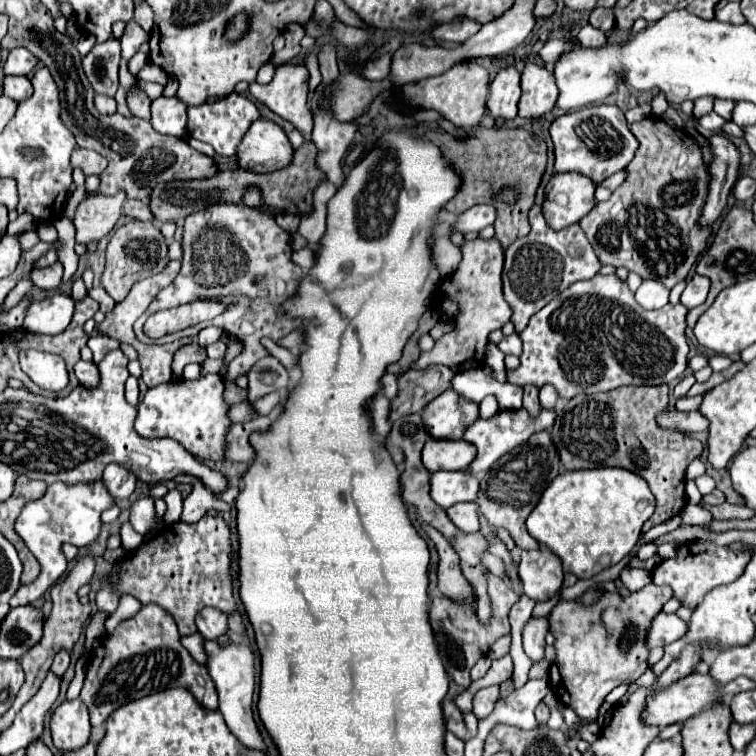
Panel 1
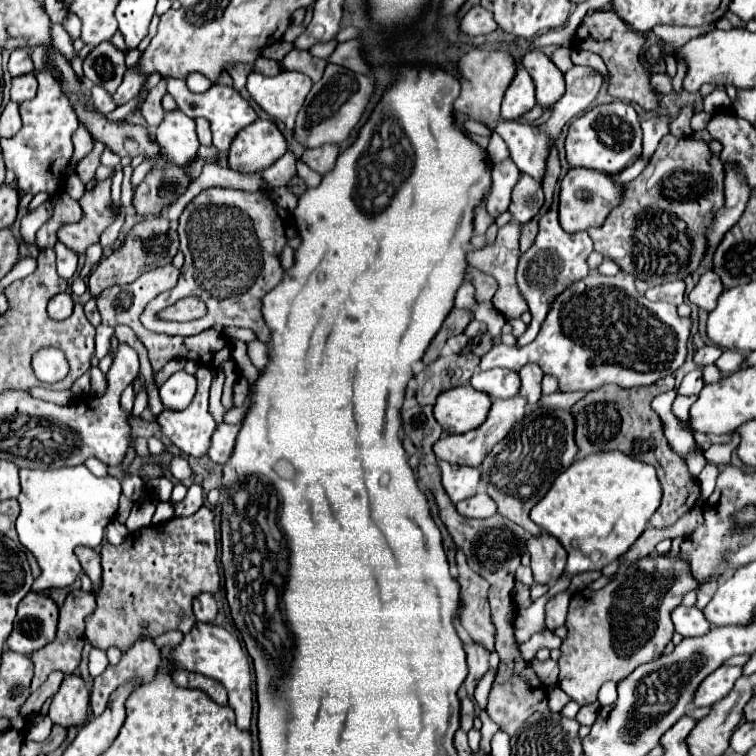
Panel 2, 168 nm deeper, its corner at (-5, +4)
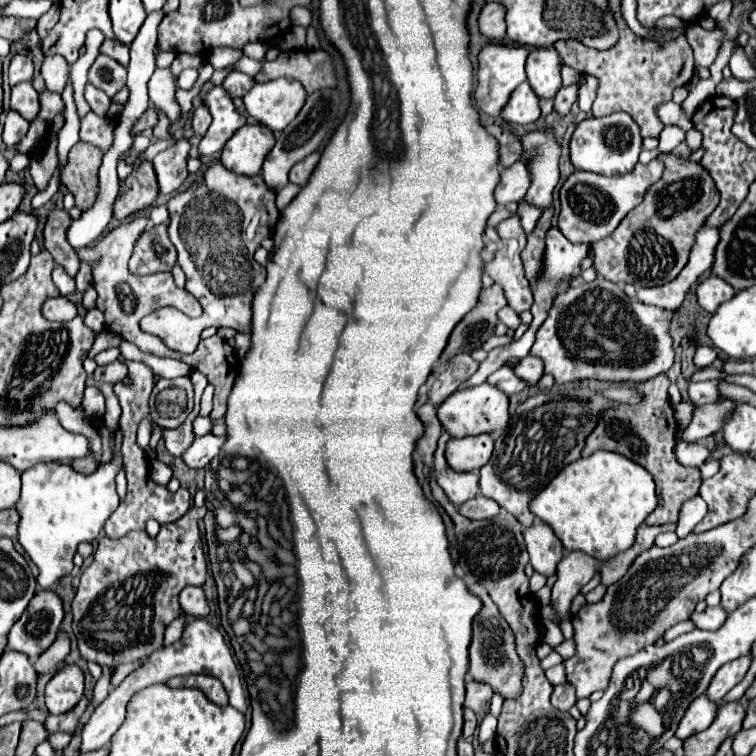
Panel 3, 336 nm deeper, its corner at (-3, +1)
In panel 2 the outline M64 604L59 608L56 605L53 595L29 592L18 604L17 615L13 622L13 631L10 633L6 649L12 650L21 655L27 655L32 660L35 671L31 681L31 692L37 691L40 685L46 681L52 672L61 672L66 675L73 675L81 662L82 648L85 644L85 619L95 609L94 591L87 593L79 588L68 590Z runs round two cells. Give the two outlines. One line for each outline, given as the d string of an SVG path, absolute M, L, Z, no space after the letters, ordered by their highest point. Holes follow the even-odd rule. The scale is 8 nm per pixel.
M79 588L68 590L64 604L59 608L59 621L55 639L43 649L31 653L30 660L35 671L31 681L31 692L37 691L40 685L46 681L52 672L61 672L66 675L73 675L81 662L82 648L85 644L85 619L95 609L94 591L87 593Z
M29 592L18 604L6 649L21 655L43 649L55 639L59 621L59 606L53 595Z

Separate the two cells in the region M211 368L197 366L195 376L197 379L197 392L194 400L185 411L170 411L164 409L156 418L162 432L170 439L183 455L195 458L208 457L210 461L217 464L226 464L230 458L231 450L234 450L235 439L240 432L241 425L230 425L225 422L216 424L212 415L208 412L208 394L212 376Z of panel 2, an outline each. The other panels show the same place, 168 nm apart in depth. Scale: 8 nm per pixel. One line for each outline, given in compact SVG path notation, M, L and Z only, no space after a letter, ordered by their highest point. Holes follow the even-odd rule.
M197 366L195 376L197 379L197 392L194 400L190 403L185 411L170 411L164 409L156 418L156 422L160 425L162 432L170 439L183 455L195 458L205 457L207 448L210 446L210 438L217 426L216 421L208 412L208 394L210 389L212 376L211 368Z
M225 422L217 424L210 438L210 446L205 457L217 464L226 464L230 458L231 450L234 450L235 439L240 432L241 425L230 425Z

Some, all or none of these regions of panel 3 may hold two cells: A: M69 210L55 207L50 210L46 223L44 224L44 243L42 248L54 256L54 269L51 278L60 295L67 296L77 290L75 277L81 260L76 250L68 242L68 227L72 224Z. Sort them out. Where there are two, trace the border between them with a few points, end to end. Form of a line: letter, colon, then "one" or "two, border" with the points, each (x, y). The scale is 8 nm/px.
A: two, border (55, 264), (59, 263), (74, 278)

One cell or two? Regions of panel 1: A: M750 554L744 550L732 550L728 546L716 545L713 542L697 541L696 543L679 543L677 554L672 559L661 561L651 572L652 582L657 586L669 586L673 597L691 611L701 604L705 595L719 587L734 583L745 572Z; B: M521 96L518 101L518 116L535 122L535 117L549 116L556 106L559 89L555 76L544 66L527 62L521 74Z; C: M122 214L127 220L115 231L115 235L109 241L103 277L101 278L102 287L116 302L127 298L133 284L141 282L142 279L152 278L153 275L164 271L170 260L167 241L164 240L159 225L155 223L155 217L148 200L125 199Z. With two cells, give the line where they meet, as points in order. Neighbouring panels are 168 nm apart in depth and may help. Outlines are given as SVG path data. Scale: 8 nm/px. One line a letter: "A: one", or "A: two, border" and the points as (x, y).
A: one
B: one
C: two, border (127, 219), (141, 220), (154, 222)

